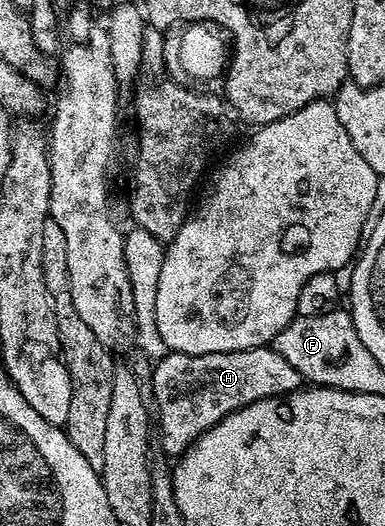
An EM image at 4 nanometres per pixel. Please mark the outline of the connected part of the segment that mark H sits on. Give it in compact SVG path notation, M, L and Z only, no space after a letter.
M270 345L203 355L172 351L157 360L153 367L152 403L156 408L156 423L162 426L162 447L173 457L180 457L202 438L205 431L244 405L273 395L286 395L289 391L299 390L304 383L302 375Z

